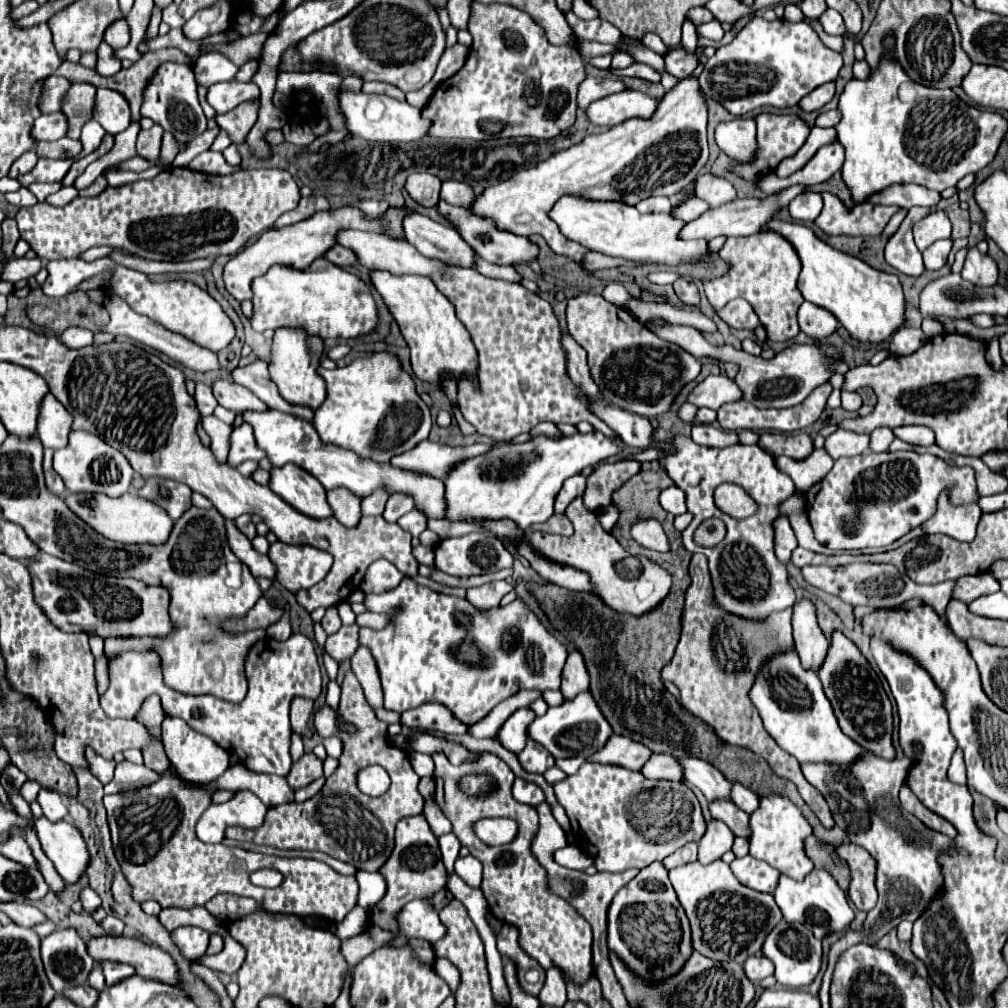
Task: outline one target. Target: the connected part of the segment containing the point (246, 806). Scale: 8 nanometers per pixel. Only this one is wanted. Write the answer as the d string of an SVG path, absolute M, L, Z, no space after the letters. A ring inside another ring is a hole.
M239 791L227 803L211 805L197 821L197 837L203 843L221 843L225 839L225 829L239 825L239 827L259 827L267 807L263 801L253 795L251 791Z

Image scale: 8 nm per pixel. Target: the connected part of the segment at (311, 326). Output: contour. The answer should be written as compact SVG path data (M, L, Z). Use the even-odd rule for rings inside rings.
M319 257L307 269L289 269L273 265L265 275L253 279L253 315L251 327L259 333L283 325L303 327L323 339L351 339L375 329L377 307L369 287L353 273Z

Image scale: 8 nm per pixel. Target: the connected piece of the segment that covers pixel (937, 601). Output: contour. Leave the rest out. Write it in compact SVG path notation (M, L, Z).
M851 563L843 567L803 567L801 569L803 579L829 595L839 597L841 601L849 605L869 605L869 607L897 607L909 599L923 599L931 605L941 617L947 621L945 607L953 595L955 579L939 583L939 585L917 585L907 575L901 575L893 565L875 565L875 563Z

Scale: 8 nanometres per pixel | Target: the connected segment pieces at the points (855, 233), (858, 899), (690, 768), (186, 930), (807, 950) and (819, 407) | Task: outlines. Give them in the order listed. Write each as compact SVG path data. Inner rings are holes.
M821 193L823 197L823 211L819 213L819 217L815 219L815 225L827 233L827 235L845 235L849 233L849 237L875 237L875 235L881 235L881 231L885 229L885 225L889 223L889 219L901 211L901 207L881 207L881 205L871 205L871 203L859 203L859 205L853 205L851 209L845 207L845 203L835 195L835 193Z
M853 843L841 845L836 853L845 860L850 870L849 899L859 911L871 911L877 903L877 889L875 889L875 875L877 875L877 861L871 857L869 851L857 847Z
M685 757L681 759L685 781L693 787L697 787L707 801L717 801L717 799L729 799L729 789L731 781L727 781L719 769L709 765L707 761L695 759L695 757Z
M179 927L171 933L171 939L185 959L199 961L207 951L209 933L199 927Z
M785 919L767 935L763 943L763 955L775 963L775 977L787 989L807 987L817 977L823 963L821 941L817 941L813 933L805 929L805 925L791 925Z
M825 383L825 385L819 385L817 389L813 389L813 393L801 403L801 405L795 405L795 407L789 407L789 409L759 409L747 401L735 401L735 403L729 403L729 405L721 405L719 409L719 425L727 431L741 431L741 429L751 429L751 431L797 431L797 429L803 429L803 427L809 427L811 423L815 423L821 415L821 411L825 409L825 403L827 403L827 397L831 393L831 385Z

